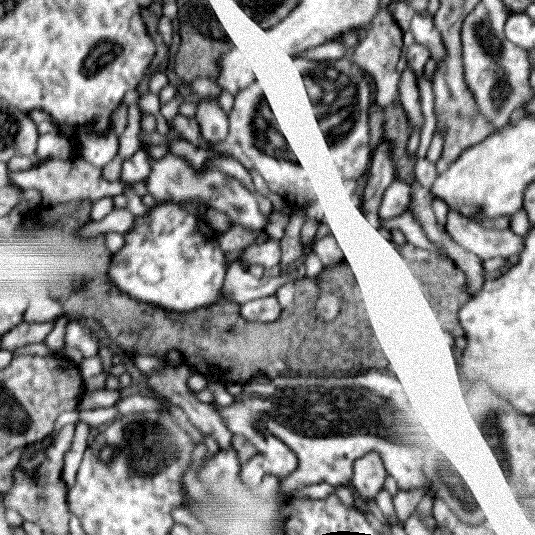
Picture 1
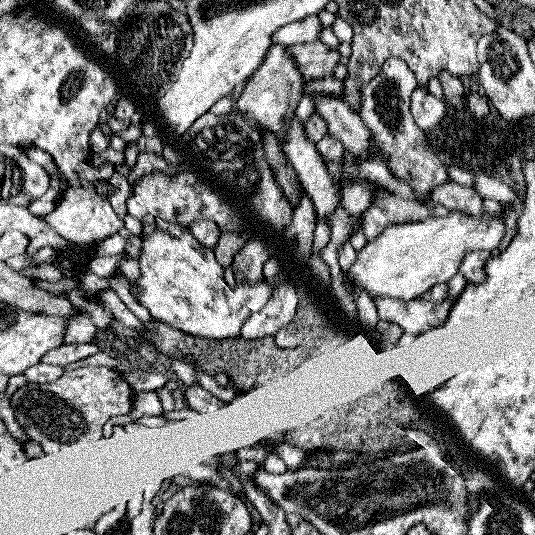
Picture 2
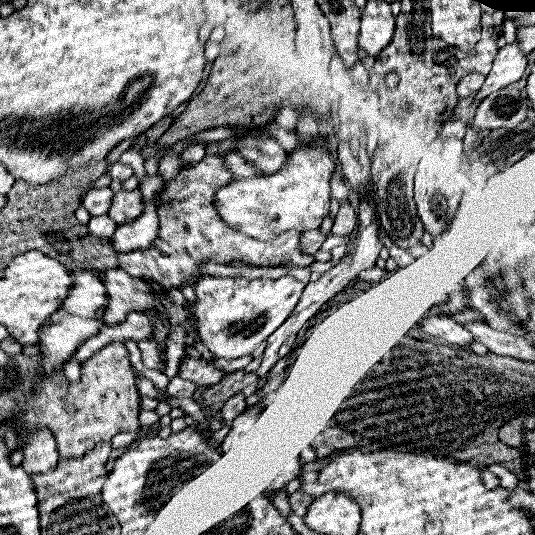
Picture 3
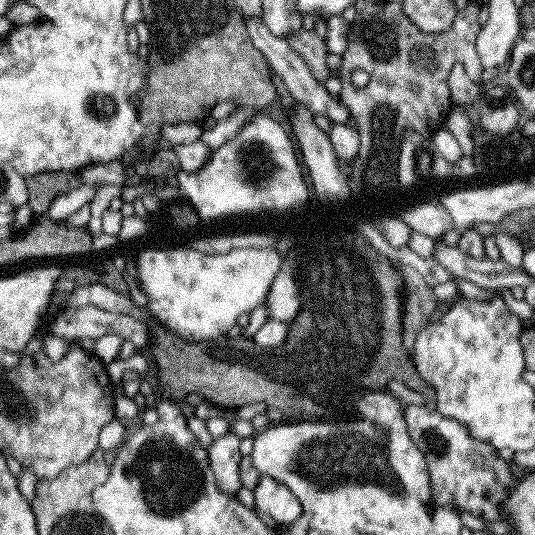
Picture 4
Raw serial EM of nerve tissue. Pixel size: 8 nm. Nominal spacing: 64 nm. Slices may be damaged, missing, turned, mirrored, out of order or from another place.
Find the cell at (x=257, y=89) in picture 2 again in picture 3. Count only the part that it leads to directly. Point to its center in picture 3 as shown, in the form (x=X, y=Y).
(x=363, y=255)

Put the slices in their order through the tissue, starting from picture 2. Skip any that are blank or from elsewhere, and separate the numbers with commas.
2, 1, 4, 3

